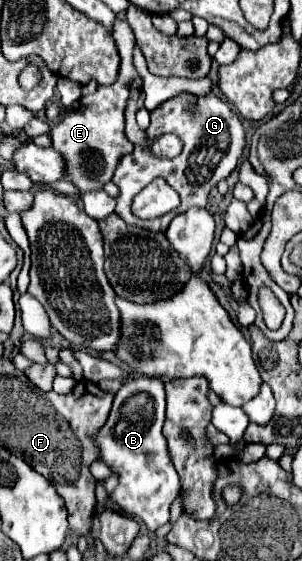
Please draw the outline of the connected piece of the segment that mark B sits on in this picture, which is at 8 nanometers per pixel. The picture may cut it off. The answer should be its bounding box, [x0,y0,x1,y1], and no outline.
[96,377,180,533]

